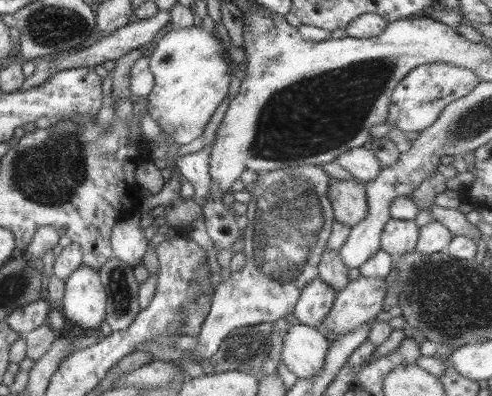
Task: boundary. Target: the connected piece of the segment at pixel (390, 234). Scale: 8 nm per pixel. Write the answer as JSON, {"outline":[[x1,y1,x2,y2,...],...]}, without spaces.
{"outline":[[389,219,379,238,379,250,392,257,411,253,416,248,419,228,413,220]]}

